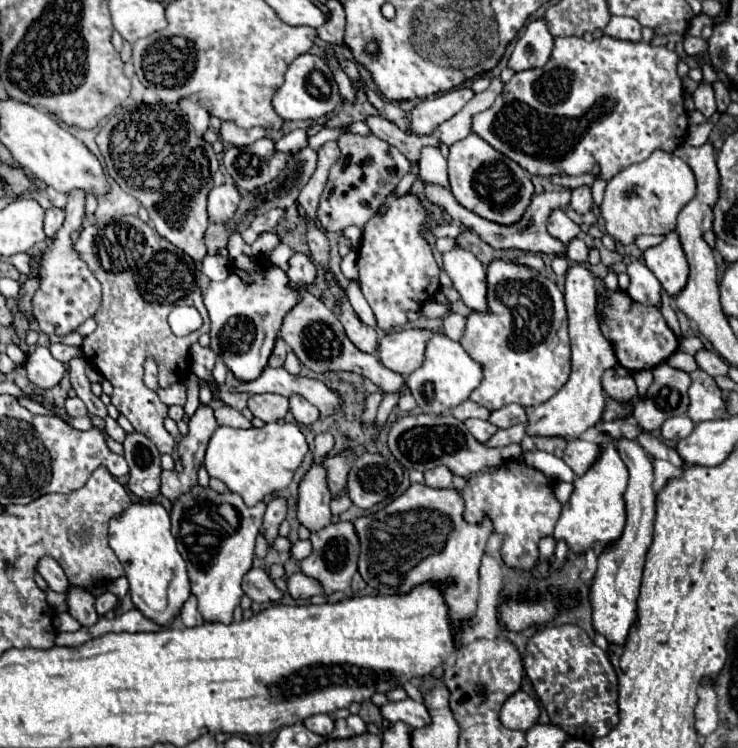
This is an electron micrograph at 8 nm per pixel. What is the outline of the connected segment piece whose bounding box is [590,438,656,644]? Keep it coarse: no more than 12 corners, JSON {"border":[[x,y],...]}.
{"border":[[616,448],[630,474],[626,528],[598,558],[594,630],[624,644],[652,544],[652,458]]}

